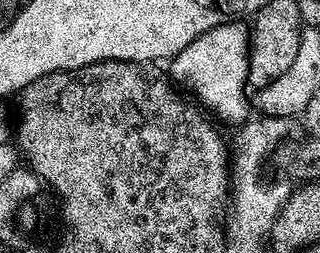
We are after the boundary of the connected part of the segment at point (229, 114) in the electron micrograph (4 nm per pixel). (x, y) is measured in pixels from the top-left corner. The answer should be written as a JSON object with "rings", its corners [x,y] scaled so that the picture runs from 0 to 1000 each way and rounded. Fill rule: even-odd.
{"rings":[[[684,83],[650,126],[613,142],[613,158],[588,174],[588,190],[575,190],[547,229],[528,233],[525,292],[559,344],[597,340],[609,379],[622,387],[616,399],[672,470],[681,462],[706,482],[753,490],[788,451],[784,407],[778,399],[769,407],[775,269],[781,265],[781,142],[772,107],[766,99],[756,107],[744,91],[753,83],[706,83],[719,87]]]}

